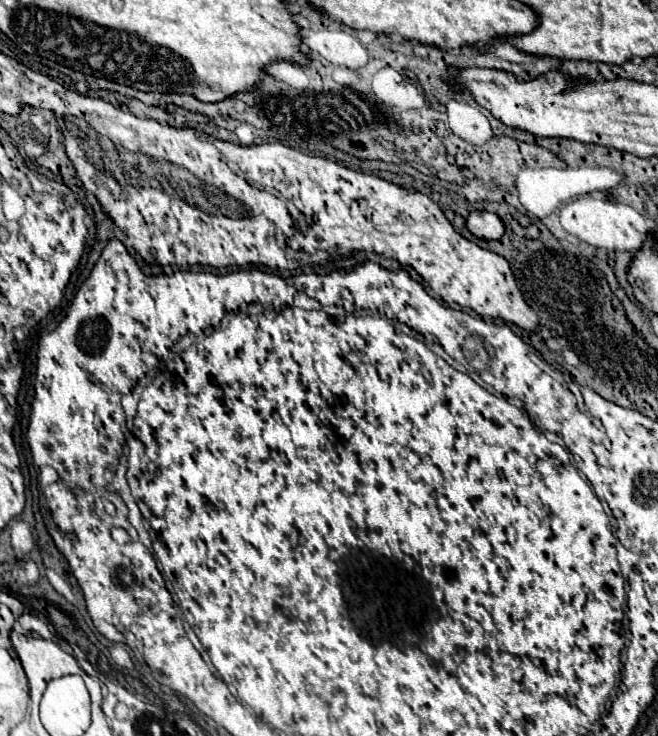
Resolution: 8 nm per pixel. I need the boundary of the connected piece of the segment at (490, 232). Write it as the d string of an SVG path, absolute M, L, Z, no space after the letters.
M487 210L471 212L467 218L467 228L471 230L473 236L481 240L501 240L505 234L503 220L495 212L487 212Z

